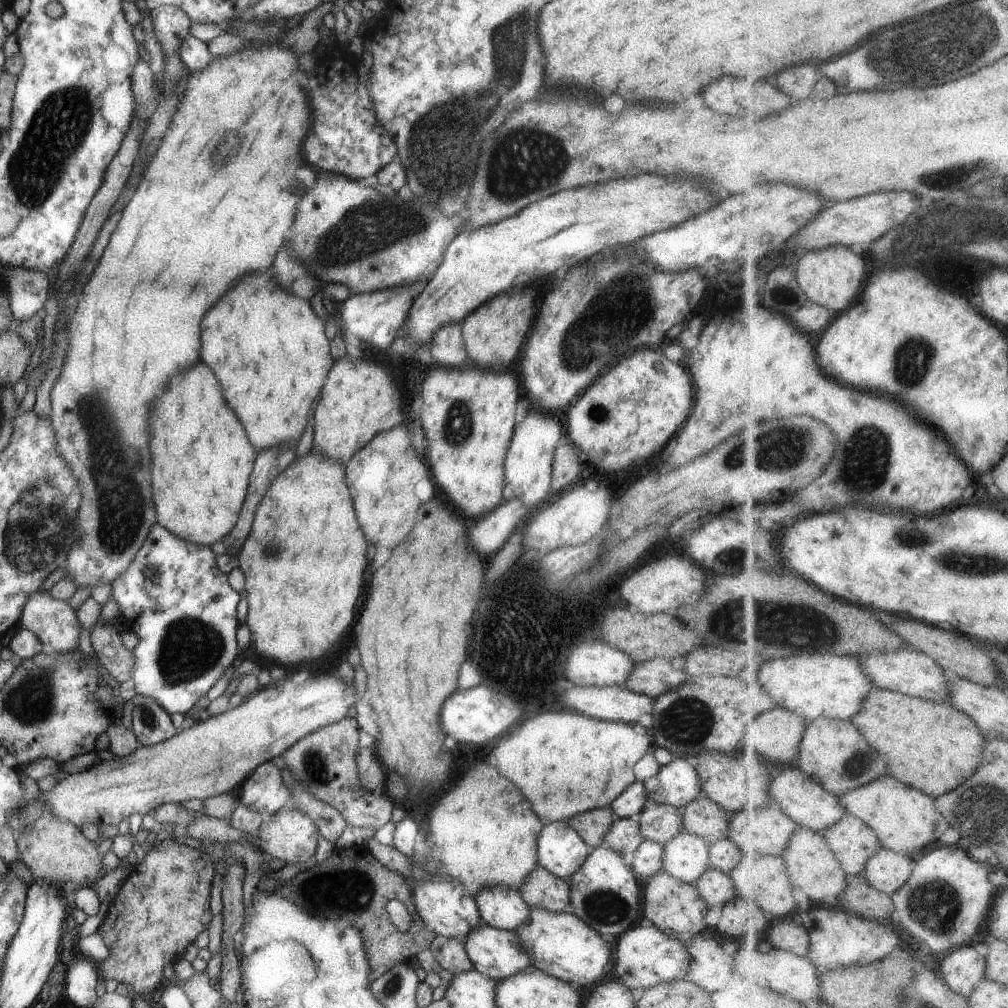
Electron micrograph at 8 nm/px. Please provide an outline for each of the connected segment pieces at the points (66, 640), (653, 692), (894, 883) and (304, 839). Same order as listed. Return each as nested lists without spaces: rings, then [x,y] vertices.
[[[42,588],[35,592],[24,606],[22,617],[18,622],[22,628],[30,630],[42,642],[45,649],[60,654],[74,652],[80,644],[80,621],[76,611],[70,606],[69,601],[58,600],[50,596],[50,590]]]
[[[658,657],[640,664],[635,663],[628,680],[622,686],[654,699],[660,694],[676,690],[688,678],[688,674],[678,668],[675,662]]]
[[[883,846],[870,858],[865,873],[878,890],[892,895],[908,884],[914,870],[908,855]]]
[[[287,806],[272,817],[265,818],[257,836],[260,839],[258,848],[266,855],[269,854],[288,864],[293,864],[306,862],[315,856],[319,833],[313,821],[306,814],[292,806]]]

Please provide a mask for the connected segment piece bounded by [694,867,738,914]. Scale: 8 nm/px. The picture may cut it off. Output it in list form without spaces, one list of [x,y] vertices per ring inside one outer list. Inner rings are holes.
[[[710,867],[695,882],[700,898],[713,914],[730,900],[736,899],[738,892],[729,873]]]

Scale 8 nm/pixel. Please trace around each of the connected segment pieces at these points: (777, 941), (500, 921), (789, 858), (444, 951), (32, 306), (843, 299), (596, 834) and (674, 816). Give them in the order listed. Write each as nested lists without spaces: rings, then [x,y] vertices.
[[[790,916],[773,921],[764,944],[768,947],[790,951],[798,956],[809,957],[812,938],[808,929]]]
[[[486,888],[474,898],[487,926],[516,931],[530,922],[530,907],[522,900],[518,889]]]
[[[800,826],[794,836],[790,848],[784,852],[784,860],[788,864],[788,872],[795,888],[804,891],[811,902],[818,904],[831,903],[839,905],[839,899],[848,890],[848,876],[836,852],[830,848],[825,834],[808,827]]]
[[[436,936],[429,950],[432,952],[436,963],[453,976],[474,969],[466,953],[464,939]]]
[[[9,267],[4,276],[14,322],[31,320],[44,309],[50,288],[47,271]]]
[[[844,244],[828,246],[820,252],[812,250],[799,260],[797,268],[802,288],[813,302],[830,308],[836,315],[849,311],[861,300],[868,283],[868,266],[863,255],[856,254]]]
[[[608,806],[602,807],[600,810],[582,812],[582,814],[574,816],[572,820],[568,820],[568,824],[583,838],[587,845],[596,848],[601,846],[604,836],[608,834],[608,830],[615,820],[614,812]]]
[[[648,803],[635,818],[640,823],[642,838],[661,845],[684,831],[682,809],[672,805]]]

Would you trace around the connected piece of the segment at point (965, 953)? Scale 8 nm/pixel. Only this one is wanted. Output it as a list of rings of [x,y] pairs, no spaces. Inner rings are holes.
[[[974,943],[938,958],[938,963],[946,982],[966,998],[970,998],[976,988],[987,979],[988,957],[980,954]]]

